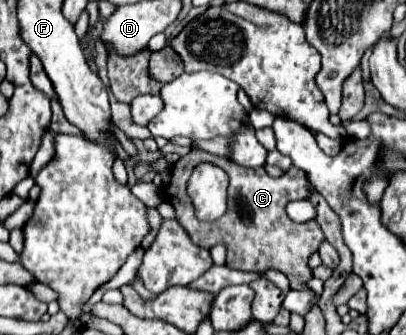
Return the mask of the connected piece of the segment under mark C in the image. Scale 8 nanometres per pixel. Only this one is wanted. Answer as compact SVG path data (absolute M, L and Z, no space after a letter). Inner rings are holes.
M192 148L190 154L182 156L176 164L172 164L172 168L170 168L170 182L164 188L164 196L174 206L176 220L180 222L180 226L186 230L186 234L190 236L190 240L194 244L198 244L202 248L212 248L216 244L224 244L226 246L226 250L228 250L228 254L226 254L226 266L236 268L236 270L254 270L254 272L280 270L280 272L284 272L288 276L292 290L310 290L306 286L306 282L312 278L312 270L308 266L308 258L310 258L312 252L318 250L320 242L324 240L324 234L322 234L322 230L320 230L320 226L316 222L306 222L306 224L294 224L294 222L290 222L290 218L286 216L286 210L284 210L290 200L302 200L302 198L306 198L306 194L308 194L306 184L308 184L306 174L300 168L296 168L296 166L292 166L280 178L272 178L272 176L266 174L266 170L262 166L260 168L244 168L244 166L238 166L236 162L232 162L228 158L222 158L222 156L216 156L216 154ZM192 162L214 162L216 166L220 166L230 176L228 210L216 222L198 222L196 216L194 216L192 202L190 202L190 198L186 194L186 182L188 182L190 174L192 174Z

